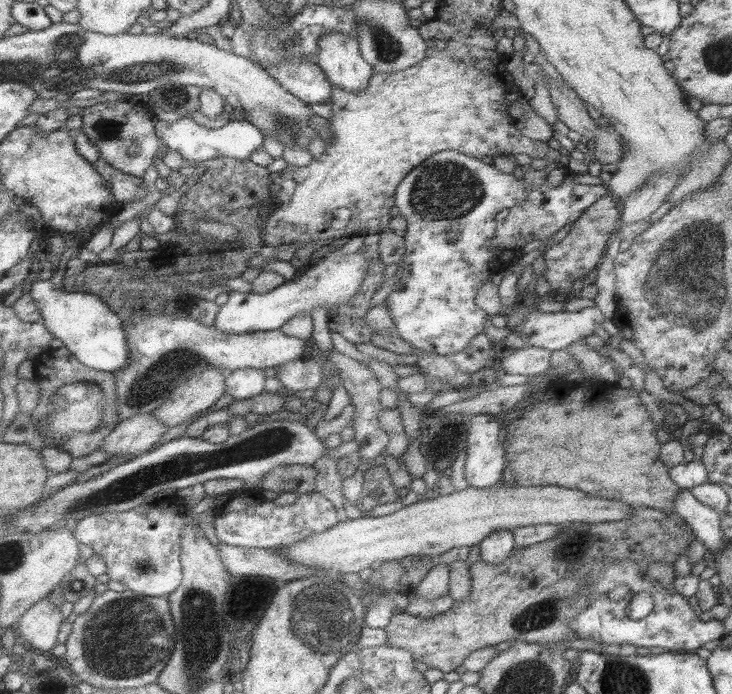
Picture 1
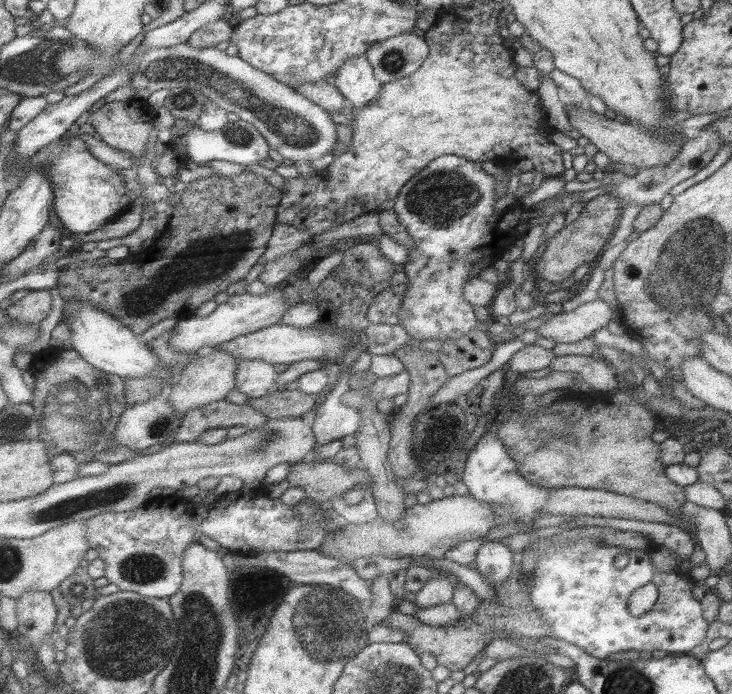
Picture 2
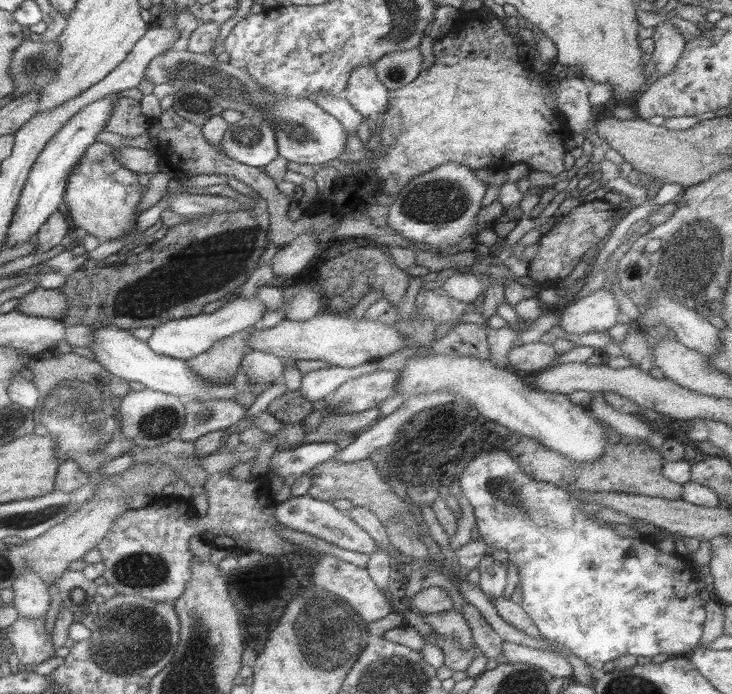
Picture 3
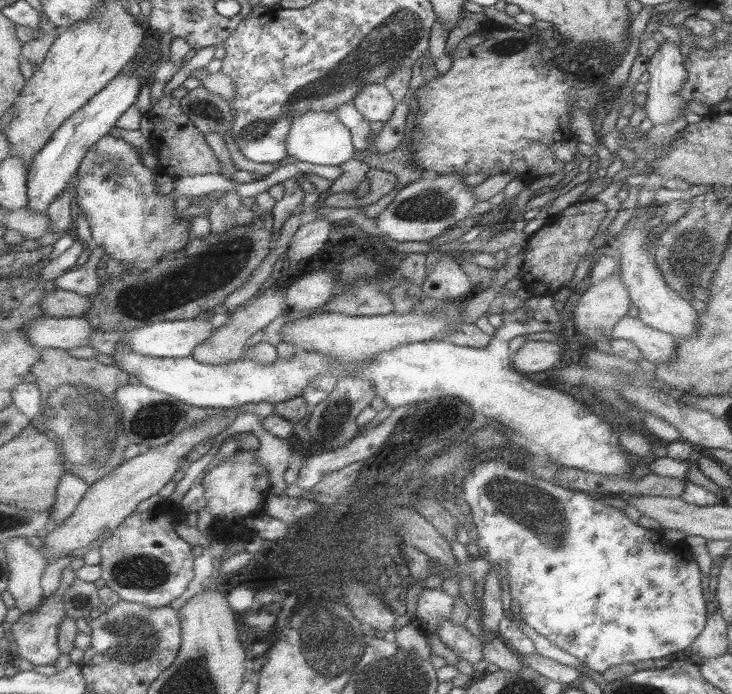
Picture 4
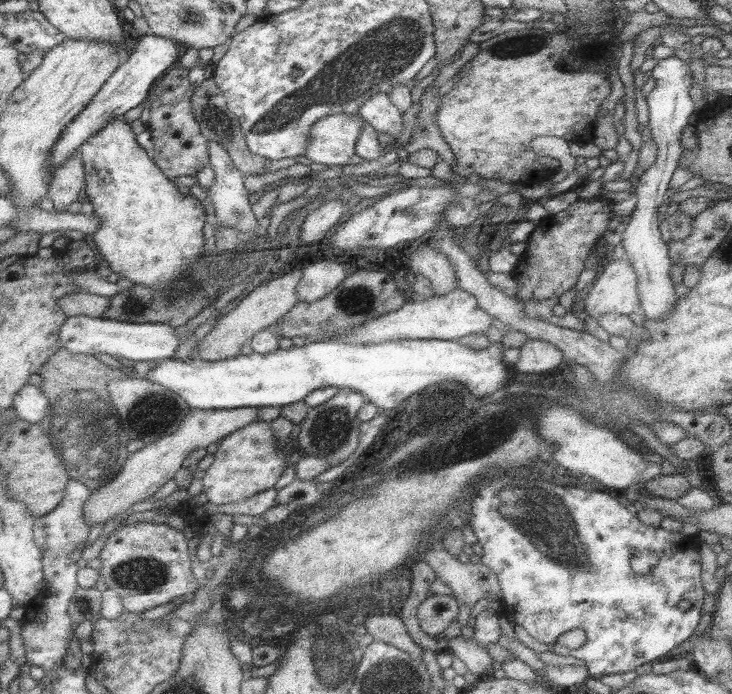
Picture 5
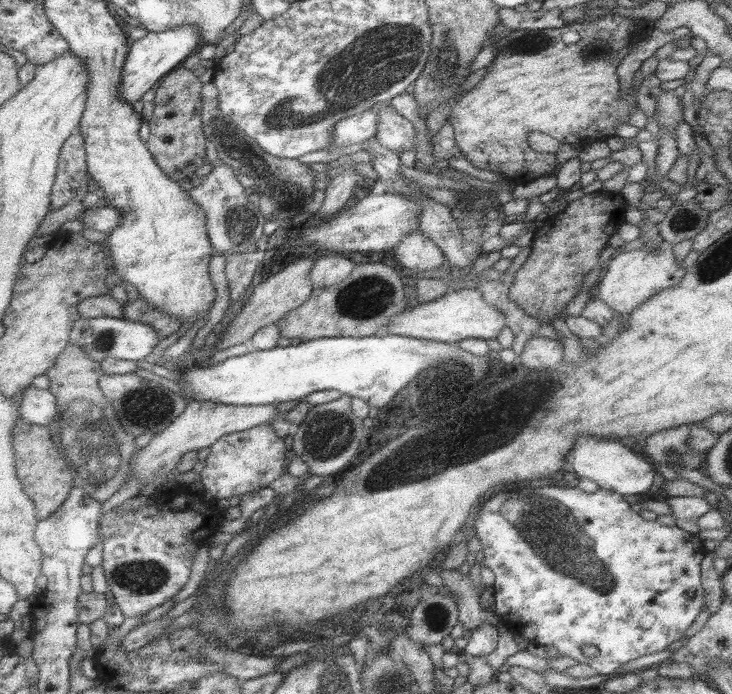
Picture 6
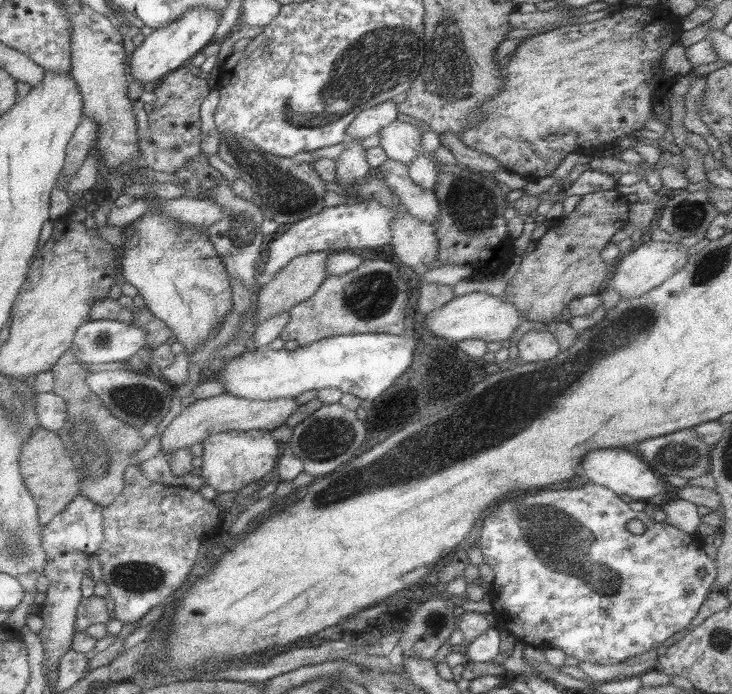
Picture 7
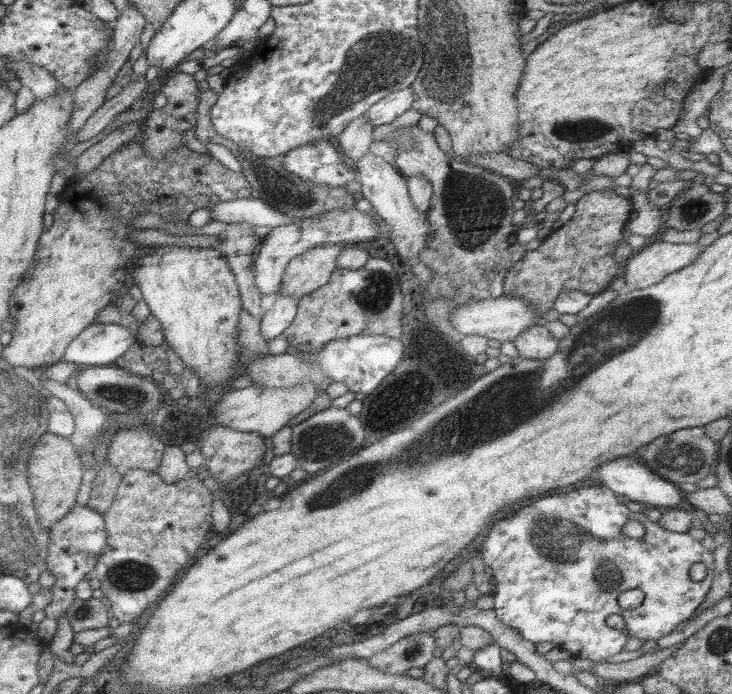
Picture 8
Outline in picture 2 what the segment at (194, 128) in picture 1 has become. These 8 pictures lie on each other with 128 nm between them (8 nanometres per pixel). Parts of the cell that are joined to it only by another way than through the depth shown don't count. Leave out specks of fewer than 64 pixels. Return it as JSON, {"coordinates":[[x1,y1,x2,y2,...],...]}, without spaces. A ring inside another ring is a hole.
{"coordinates":[[242,119,231,123,227,122,214,132,206,132,195,123,184,136,174,138,173,144,178,143,186,147,186,157,189,162,194,162,195,166,204,165,210,160,225,160,250,167,250,165,258,165,260,160,268,158,268,150,271,148,266,137,252,123]]}

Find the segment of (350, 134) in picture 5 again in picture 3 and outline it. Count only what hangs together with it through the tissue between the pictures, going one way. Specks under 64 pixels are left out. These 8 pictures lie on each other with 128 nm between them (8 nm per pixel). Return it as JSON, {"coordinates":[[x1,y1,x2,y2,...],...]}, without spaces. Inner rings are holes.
{"coordinates":[[166,50,148,64,144,78,152,84,171,84,177,91,198,92,214,100,225,109,238,110,242,116,266,117,276,133,278,154,290,162,319,166,337,159,344,150,348,135,342,123,308,98,270,96,264,86,256,84,252,76,230,62,218,61,214,52,174,52]]}

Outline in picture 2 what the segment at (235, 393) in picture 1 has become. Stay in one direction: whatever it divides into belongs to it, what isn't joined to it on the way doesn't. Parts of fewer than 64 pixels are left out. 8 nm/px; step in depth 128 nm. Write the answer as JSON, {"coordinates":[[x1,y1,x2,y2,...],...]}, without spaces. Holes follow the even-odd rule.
{"coordinates":[[242,359,236,369,236,388,249,399,260,398,276,390,278,376,274,364,268,361]]}

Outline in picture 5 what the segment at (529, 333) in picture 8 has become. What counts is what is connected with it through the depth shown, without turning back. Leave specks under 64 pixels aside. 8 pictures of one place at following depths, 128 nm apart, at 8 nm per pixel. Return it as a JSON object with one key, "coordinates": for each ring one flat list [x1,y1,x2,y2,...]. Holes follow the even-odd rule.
{"coordinates":[[540,339,527,340,519,350,519,360,511,367,524,374,554,370,564,360,564,354,558,347]]}

